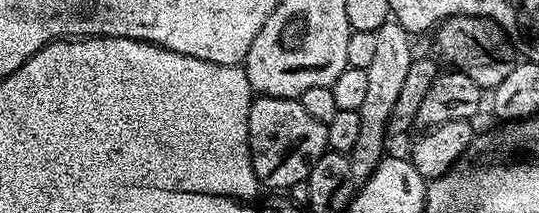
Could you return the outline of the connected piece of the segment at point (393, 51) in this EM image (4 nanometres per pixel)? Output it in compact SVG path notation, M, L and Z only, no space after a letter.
M390 21L384 23L376 32L379 37L376 52L371 60L371 65L365 71L367 73L367 94L359 111L359 138L356 141L355 149L348 154L353 178L357 181L364 181L368 178L369 174L379 165L379 161L384 159L387 154L385 139L387 140L391 111L395 108L399 93L402 92L403 81L406 80L407 72L410 71L415 58L414 40L409 31L403 29L403 25L399 25L396 21Z

